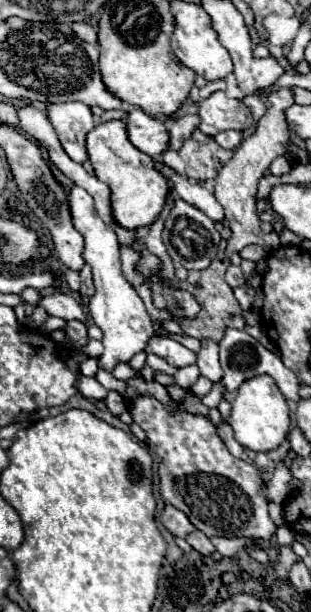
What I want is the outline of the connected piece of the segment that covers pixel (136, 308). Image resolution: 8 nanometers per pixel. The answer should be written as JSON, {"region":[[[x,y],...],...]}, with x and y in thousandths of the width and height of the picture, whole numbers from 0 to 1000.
{"region":[[[235,306],[222,312],[222,332],[228,332],[228,348],[235,348],[235,368],[273,387],[267,420],[299,440],[299,459],[305,459],[305,472],[312,472],[305,485],[293,485],[286,511],[293,511],[305,531],[331,541],[338,574],[318,583],[318,600],[338,606],[357,606],[376,593],[408,593],[428,580],[460,574],[473,567],[473,557],[505,544],[511,534],[498,534],[498,528],[486,528],[453,485],[395,453],[376,384],[363,381],[363,374],[350,374],[312,355],[299,322],[273,309]]]}

